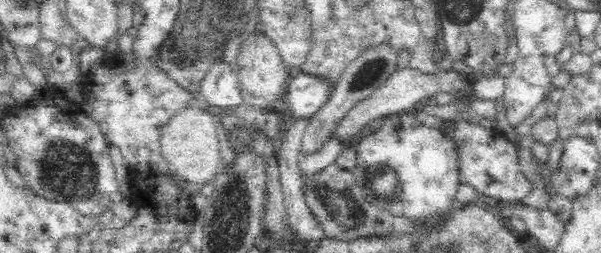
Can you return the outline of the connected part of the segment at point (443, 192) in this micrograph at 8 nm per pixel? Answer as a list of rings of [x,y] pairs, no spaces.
[[[411,112],[395,113],[384,118],[381,126],[359,137],[356,149],[356,167],[354,177],[367,202],[384,211],[390,211],[396,217],[408,217],[409,220],[423,220],[425,216],[443,215],[454,203],[455,194],[460,185],[457,178],[457,155],[453,143],[439,131],[427,127]]]

